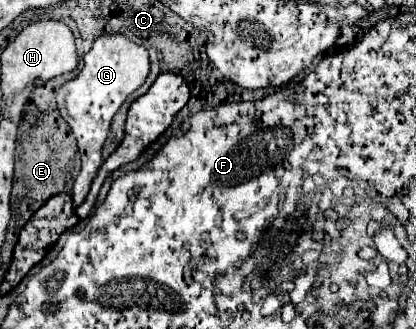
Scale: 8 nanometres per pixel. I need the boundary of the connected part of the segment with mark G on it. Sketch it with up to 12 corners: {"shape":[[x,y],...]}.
{"shape":[[99,36],[79,76],[57,92],[77,138],[79,206],[91,188],[111,118],[145,82],[147,50]]}

